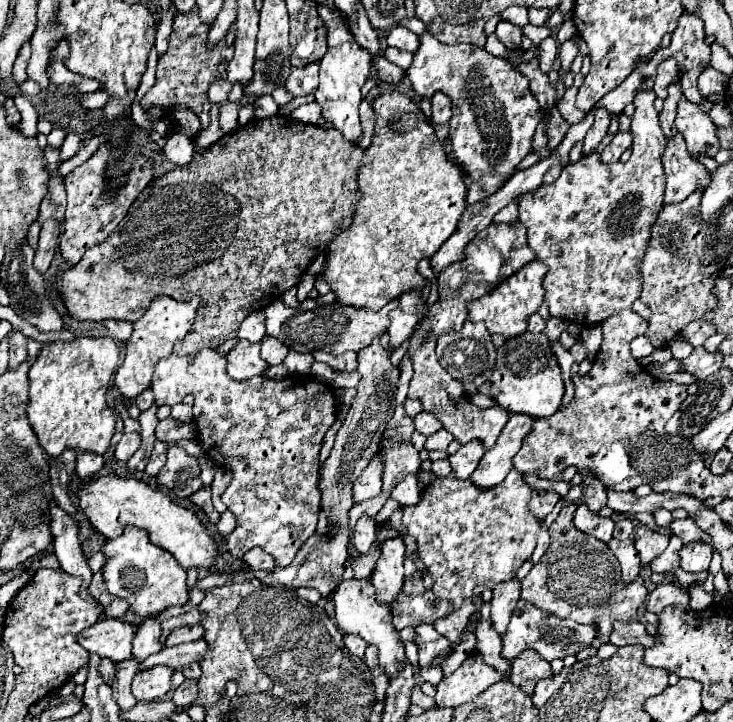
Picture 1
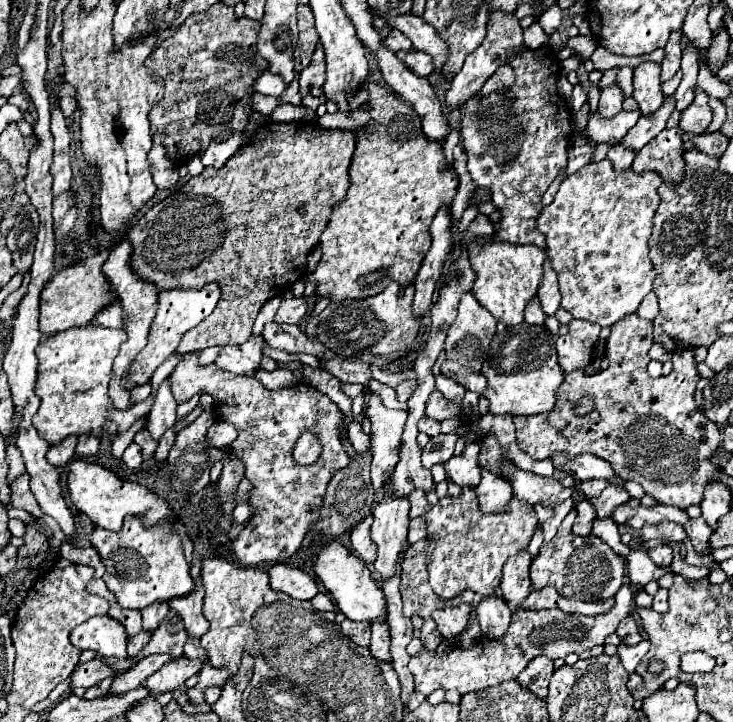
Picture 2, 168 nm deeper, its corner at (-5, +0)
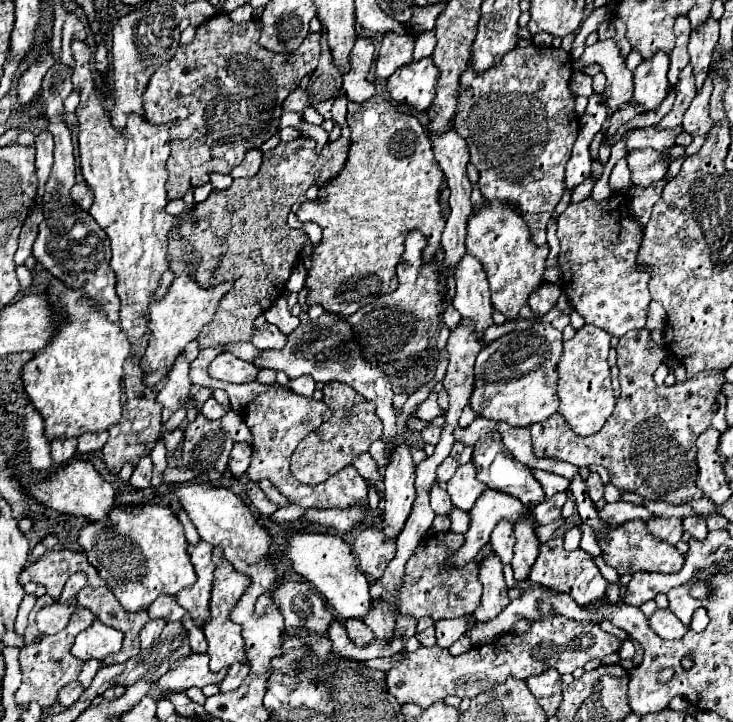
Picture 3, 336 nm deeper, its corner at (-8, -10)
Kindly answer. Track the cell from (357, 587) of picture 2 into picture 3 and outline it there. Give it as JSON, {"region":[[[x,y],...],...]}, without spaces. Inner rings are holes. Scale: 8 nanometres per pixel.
{"region":[[[289,532],[287,534],[287,556],[293,570],[309,580],[319,594],[329,602],[329,606],[343,618],[365,618],[371,612],[373,598],[369,596],[369,580],[357,568],[357,558],[353,556],[347,542],[335,534],[315,534],[315,532]]]}

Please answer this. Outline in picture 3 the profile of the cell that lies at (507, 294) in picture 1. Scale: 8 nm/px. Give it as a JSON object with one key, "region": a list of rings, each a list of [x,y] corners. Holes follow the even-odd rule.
{"region":[[[493,200],[485,202],[483,208],[473,210],[473,214],[469,216],[467,252],[479,258],[483,270],[487,272],[493,308],[497,308],[507,320],[515,320],[521,306],[527,302],[527,296],[531,294],[531,288],[535,288],[535,284],[541,284],[549,246],[537,246],[531,242],[531,232],[519,210],[507,206],[501,200]]]}

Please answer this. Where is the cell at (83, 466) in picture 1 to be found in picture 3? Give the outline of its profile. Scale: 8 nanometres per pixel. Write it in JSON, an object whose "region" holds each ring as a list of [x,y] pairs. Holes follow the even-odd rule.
{"region":[[[87,432],[79,438],[79,452],[81,454],[89,454],[89,452],[97,452],[103,448],[103,444],[107,442],[107,432]]]}

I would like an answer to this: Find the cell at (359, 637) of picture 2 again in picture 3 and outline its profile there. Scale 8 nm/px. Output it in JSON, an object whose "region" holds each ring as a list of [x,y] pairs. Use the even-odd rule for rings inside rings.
{"region":[[[347,620],[345,622],[345,628],[347,628],[347,634],[349,638],[355,642],[355,644],[369,644],[375,636],[371,632],[371,628],[363,622],[363,620]]]}

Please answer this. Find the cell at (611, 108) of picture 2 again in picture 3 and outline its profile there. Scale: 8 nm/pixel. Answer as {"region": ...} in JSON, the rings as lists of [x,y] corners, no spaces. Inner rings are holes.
{"region":[[[597,40],[593,46],[587,46],[579,60],[573,60],[573,68],[580,71],[583,66],[599,64],[607,76],[605,98],[607,106],[615,110],[619,104],[625,104],[633,96],[633,74],[625,66],[625,58],[615,40]]]}

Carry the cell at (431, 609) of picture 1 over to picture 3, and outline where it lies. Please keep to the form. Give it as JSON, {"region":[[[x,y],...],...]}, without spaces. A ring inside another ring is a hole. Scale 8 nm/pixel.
{"region":[[[437,532],[421,540],[411,558],[405,564],[405,576],[399,588],[399,600],[395,602],[399,614],[411,614],[415,618],[431,616],[435,622],[443,618],[459,618],[473,614],[480,605],[482,584],[479,581],[478,566],[473,562],[459,570],[449,570],[445,566],[447,556],[457,552],[463,544],[463,534]]]}

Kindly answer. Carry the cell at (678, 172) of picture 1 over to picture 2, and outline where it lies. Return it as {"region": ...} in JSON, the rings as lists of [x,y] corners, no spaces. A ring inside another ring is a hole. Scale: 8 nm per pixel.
{"region":[[[664,128],[652,138],[632,162],[634,170],[656,170],[668,184],[682,184],[684,180],[684,130]]]}

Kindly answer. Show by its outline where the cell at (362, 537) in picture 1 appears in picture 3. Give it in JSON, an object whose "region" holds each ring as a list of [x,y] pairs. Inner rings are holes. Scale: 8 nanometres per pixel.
{"region":[[[367,528],[355,538],[353,552],[359,558],[361,570],[379,580],[395,556],[395,540],[385,540],[385,534],[377,528]]]}

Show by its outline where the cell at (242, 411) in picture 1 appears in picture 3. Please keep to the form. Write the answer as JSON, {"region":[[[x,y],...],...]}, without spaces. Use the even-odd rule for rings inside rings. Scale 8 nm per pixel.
{"region":[[[277,382],[271,384],[267,392],[255,396],[245,408],[245,422],[253,432],[253,448],[255,448],[247,476],[255,482],[263,478],[271,480],[271,484],[291,504],[299,504],[303,508],[347,508],[357,504],[367,506],[369,504],[367,482],[359,476],[355,468],[343,468],[343,472],[337,472],[335,476],[331,476],[331,480],[317,486],[301,484],[289,470],[289,460],[297,444],[305,438],[305,434],[313,432],[315,428],[319,428],[319,424],[327,422],[329,416],[331,416],[331,410],[327,408],[323,400],[313,400],[301,394],[295,394],[287,386],[281,386]]]}

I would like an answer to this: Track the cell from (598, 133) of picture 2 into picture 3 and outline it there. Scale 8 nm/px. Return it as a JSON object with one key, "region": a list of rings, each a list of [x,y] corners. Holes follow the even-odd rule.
{"region":[[[655,126],[649,128],[639,128],[635,132],[629,134],[627,140],[627,150],[635,150],[635,148],[655,148],[655,150],[667,150],[675,146],[675,138],[683,132],[681,126],[673,128],[673,130],[659,130]]]}

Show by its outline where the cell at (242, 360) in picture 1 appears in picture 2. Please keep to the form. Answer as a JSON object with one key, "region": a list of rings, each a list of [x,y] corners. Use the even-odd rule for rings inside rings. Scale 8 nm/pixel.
{"region":[[[252,336],[248,342],[238,346],[224,346],[216,358],[216,366],[232,374],[244,374],[260,368],[264,338]]]}

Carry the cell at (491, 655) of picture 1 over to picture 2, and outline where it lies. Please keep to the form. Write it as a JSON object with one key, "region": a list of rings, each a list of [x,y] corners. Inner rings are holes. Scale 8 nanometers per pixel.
{"region":[[[484,598],[476,604],[476,616],[478,616],[478,624],[482,628],[482,634],[488,636],[490,640],[498,640],[500,636],[504,636],[504,632],[508,630],[510,624],[510,608],[508,604],[498,598]]]}

